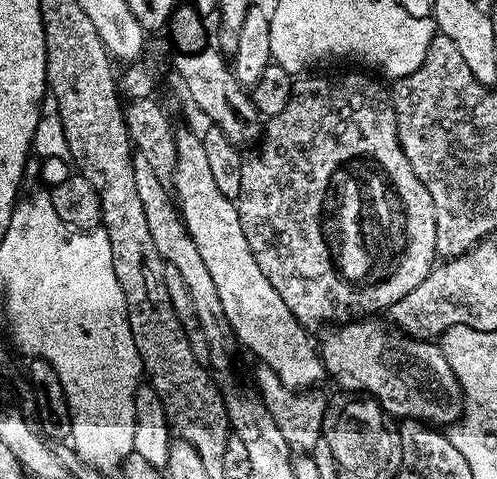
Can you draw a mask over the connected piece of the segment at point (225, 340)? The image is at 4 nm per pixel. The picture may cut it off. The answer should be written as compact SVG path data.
M139 155L133 157L133 169L135 170L135 187L139 193L139 199L143 202L143 215L147 218L147 226L151 230L151 238L155 241L155 250L165 259L166 264L173 264L179 274L183 274L183 282L187 286L187 294L191 294L191 306L195 306L195 318L199 318L199 326L203 330L203 338L209 347L208 367L214 373L225 372L233 364L233 348L235 349L235 337L227 318L223 314L223 306L219 302L219 294L215 290L215 281L191 234L185 229L181 220L181 213L175 203L175 196L164 184L159 182L155 170L147 163L147 158Z

